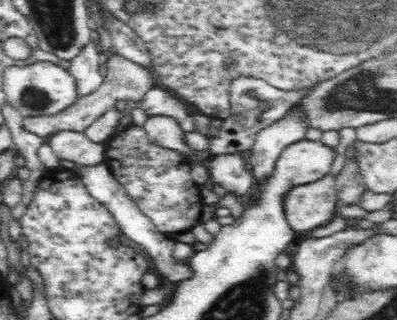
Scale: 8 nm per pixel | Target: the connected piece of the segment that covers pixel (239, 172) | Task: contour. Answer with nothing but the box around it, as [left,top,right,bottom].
[210,154,252,196]

